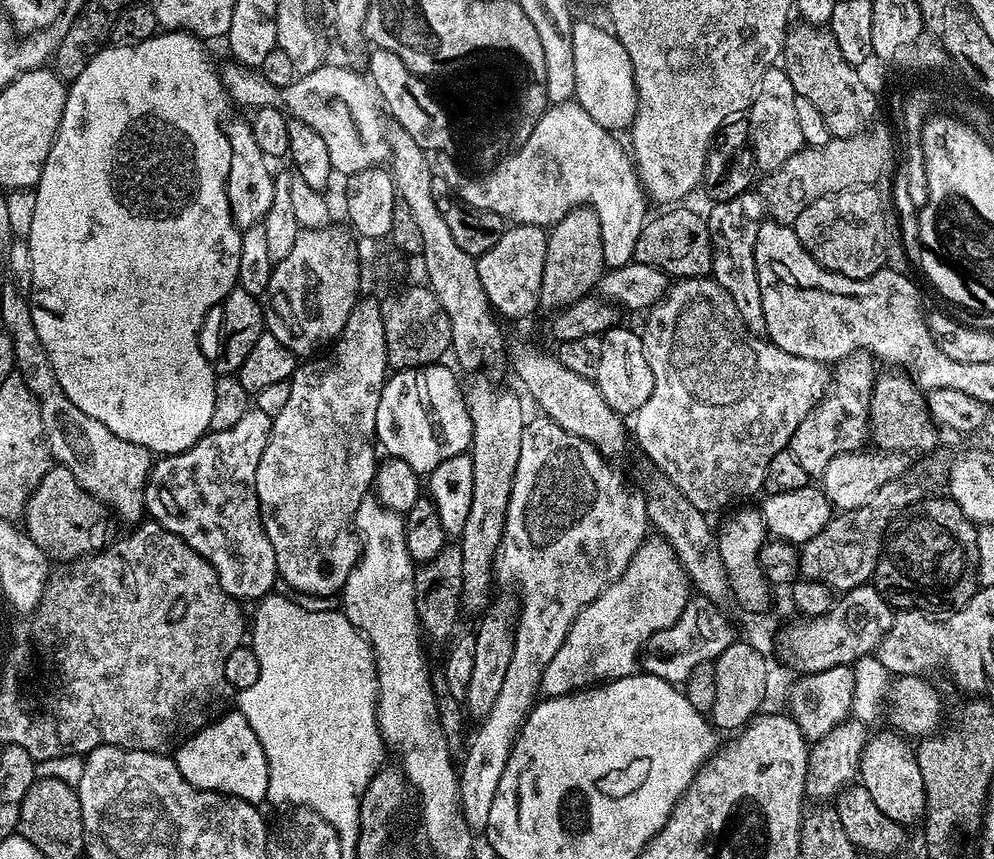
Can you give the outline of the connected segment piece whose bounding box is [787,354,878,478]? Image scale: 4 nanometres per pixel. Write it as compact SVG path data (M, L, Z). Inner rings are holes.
M867 354L850 355L835 365L828 391L814 406L814 410L810 410L810 414L798 422L798 430L794 430L787 446L787 451L798 458L809 478L823 477L826 466L830 466L830 461L838 458L838 454L859 452L865 447L869 439L868 403L877 375L877 365L873 357Z

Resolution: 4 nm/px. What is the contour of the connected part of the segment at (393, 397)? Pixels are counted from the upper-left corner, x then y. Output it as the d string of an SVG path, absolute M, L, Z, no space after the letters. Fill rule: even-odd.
M437 362L421 368L393 371L384 381L382 398L378 398L376 439L379 447L389 456L402 458L402 462L409 464L418 474L432 472L438 462L446 462L446 458L454 458L454 454L468 452L472 446L472 423L468 404L464 401L462 384L460 388L455 374L446 365L447 363Z

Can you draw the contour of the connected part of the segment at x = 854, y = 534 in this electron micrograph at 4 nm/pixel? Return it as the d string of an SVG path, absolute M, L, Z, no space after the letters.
M908 470L905 471L904 475L886 482L886 486L879 488L862 506L845 512L837 511L828 521L828 525L818 534L814 534L814 538L810 538L800 548L800 576L805 580L822 582L836 594L843 594L852 588L869 583L875 577L876 563L880 557L880 552L884 549L885 539L893 527L894 521L919 500L925 499L929 492L927 474Z

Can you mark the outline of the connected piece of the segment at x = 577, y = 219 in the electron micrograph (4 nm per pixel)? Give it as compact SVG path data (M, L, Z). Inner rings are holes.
M590 207L572 208L556 224L551 225L546 242L546 266L542 266L540 308L559 310L587 297L599 285L606 272L602 254L602 226L598 214Z

